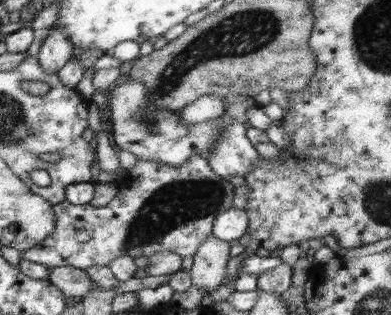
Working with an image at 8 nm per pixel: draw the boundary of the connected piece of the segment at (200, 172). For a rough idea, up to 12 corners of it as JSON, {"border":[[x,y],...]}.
{"border":[[194,153],[154,159],[106,206],[55,204],[20,253],[87,270],[161,250],[194,256],[235,186]]}

